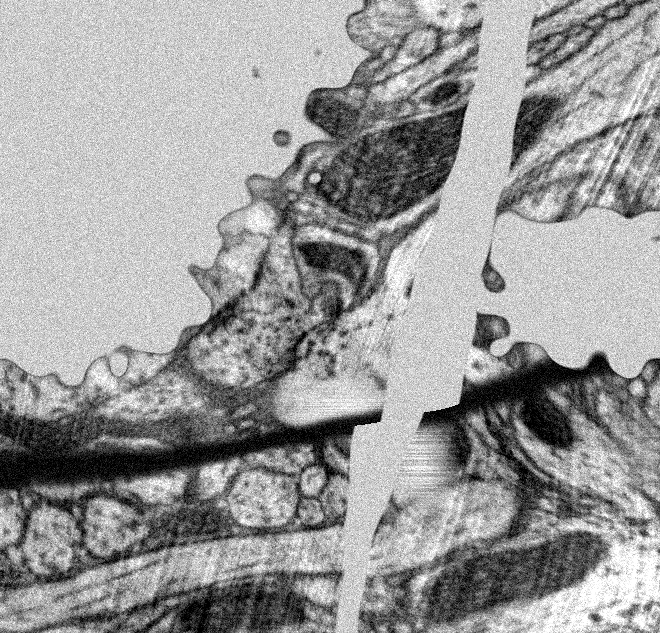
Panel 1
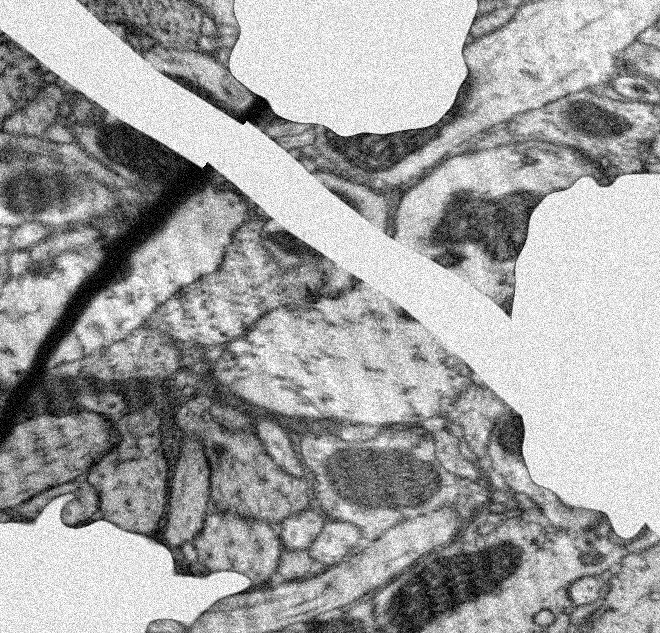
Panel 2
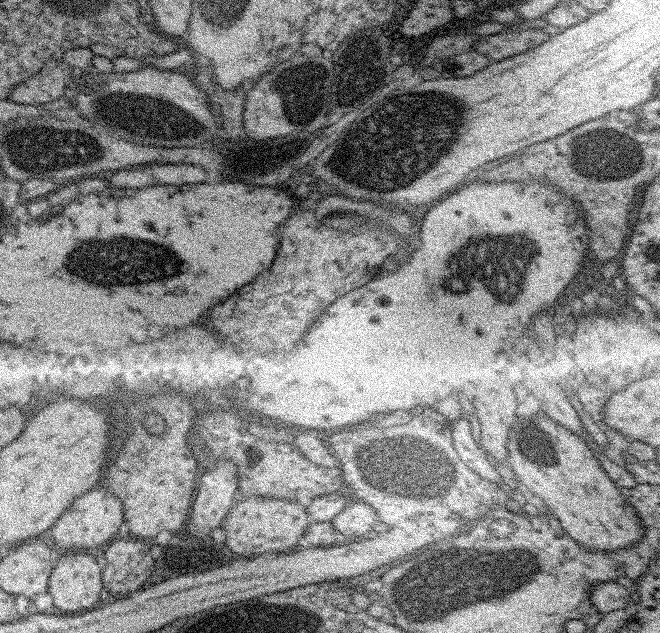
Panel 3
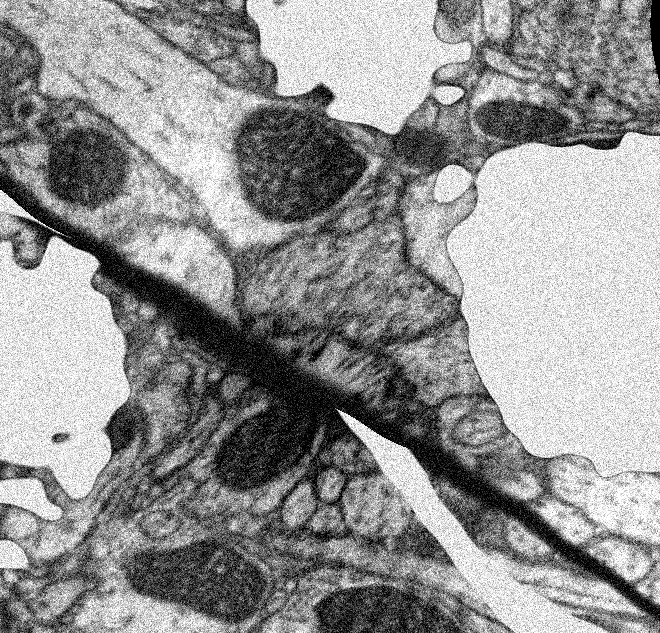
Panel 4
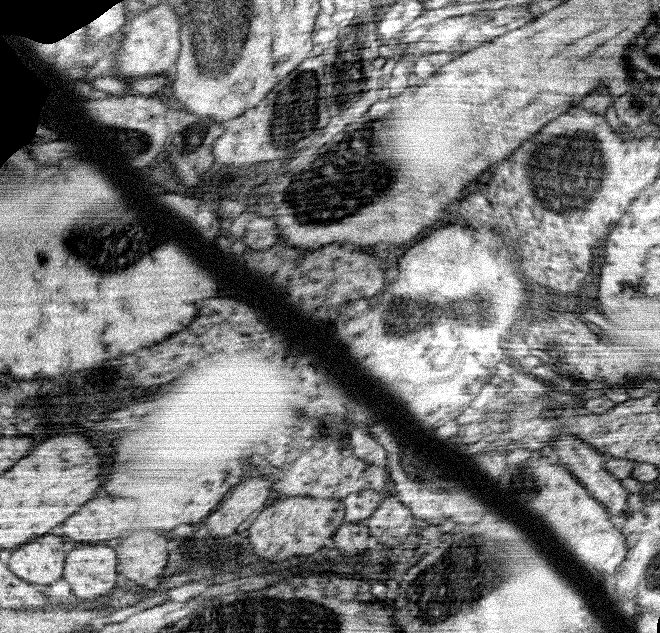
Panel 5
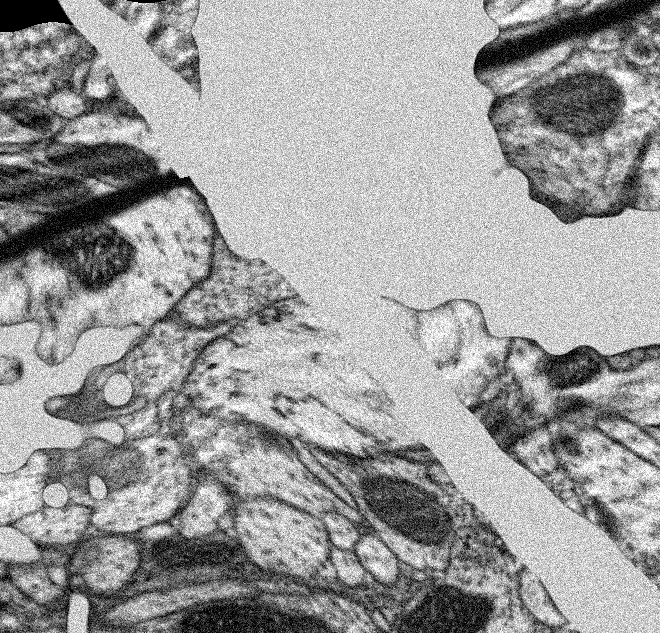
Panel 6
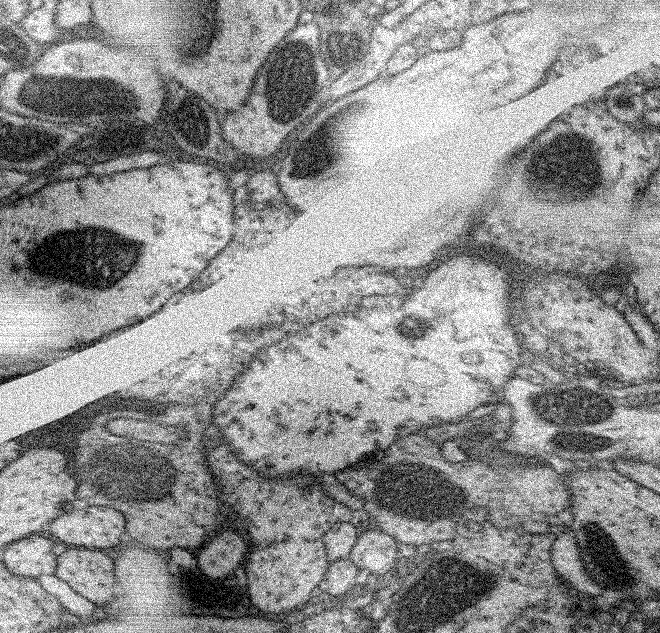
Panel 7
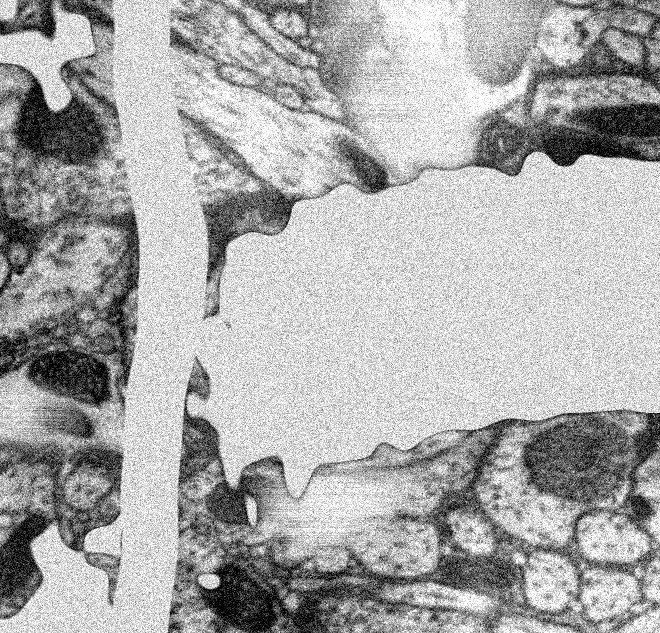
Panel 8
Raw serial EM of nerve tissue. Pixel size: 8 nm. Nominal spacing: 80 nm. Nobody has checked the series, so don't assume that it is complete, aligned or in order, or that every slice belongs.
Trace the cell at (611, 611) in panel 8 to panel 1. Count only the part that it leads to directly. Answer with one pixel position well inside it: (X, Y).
(49, 547)

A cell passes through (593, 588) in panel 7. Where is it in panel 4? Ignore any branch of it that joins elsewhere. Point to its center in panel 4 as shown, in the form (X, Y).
(56, 599)

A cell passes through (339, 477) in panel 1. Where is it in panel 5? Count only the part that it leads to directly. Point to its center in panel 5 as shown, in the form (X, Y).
(392, 523)

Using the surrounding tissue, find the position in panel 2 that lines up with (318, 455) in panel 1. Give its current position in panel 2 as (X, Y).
(309, 495)

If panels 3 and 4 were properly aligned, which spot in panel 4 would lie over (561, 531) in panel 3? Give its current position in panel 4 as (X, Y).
(90, 533)

